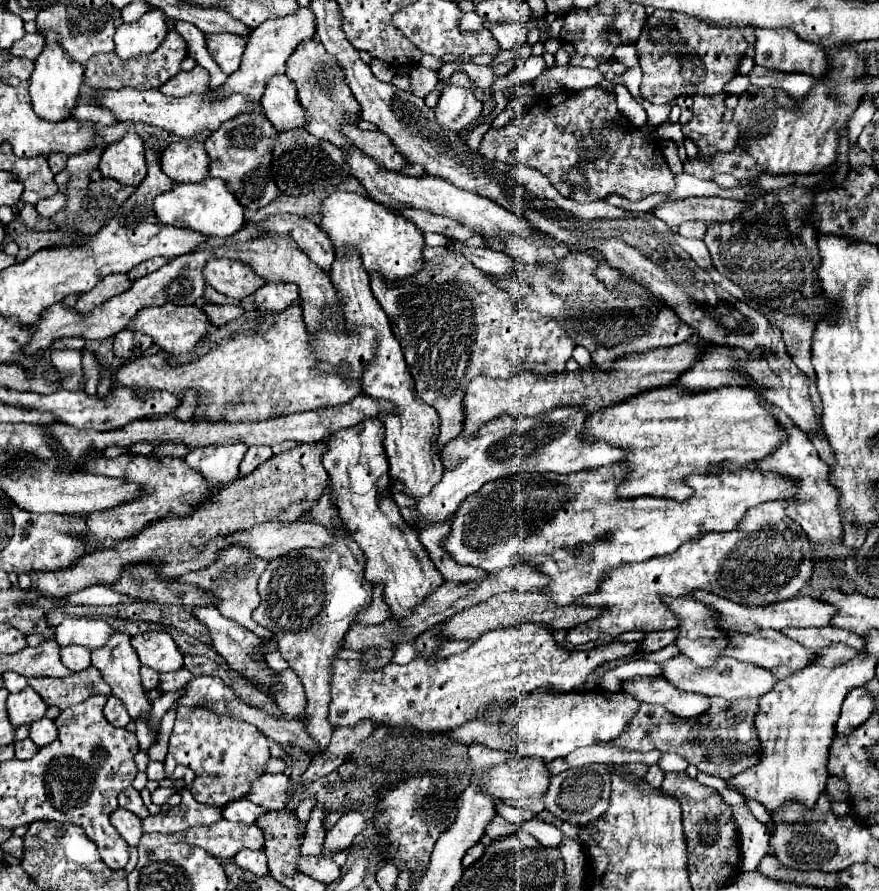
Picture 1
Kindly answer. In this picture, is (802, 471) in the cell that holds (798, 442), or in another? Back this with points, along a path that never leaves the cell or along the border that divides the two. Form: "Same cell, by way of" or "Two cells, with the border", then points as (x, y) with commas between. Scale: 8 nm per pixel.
Same cell, by way of (801, 457)

